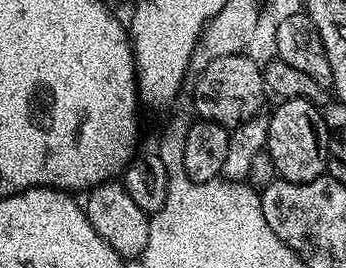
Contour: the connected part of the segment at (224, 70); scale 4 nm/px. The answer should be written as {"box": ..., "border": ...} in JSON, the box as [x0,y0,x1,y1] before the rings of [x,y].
{"box":[194,54,265,130],"border":[[[247,54],[218,57],[195,80],[194,107],[204,121],[219,123],[230,130],[260,115],[265,97],[264,69]]]}

